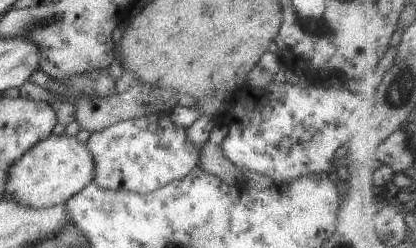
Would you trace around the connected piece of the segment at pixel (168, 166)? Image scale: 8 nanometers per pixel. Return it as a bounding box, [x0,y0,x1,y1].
[85,114,200,193]

